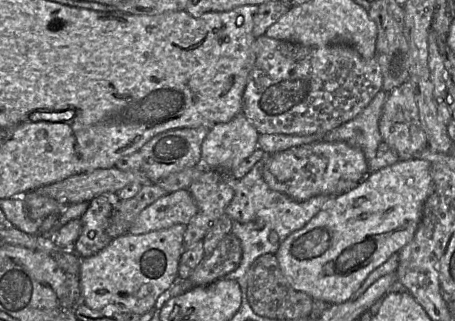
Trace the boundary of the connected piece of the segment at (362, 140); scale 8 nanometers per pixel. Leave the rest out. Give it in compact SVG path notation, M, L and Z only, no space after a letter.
M381 88L370 103L354 119L333 129L322 139L305 144L340 141L359 148L365 155L369 174L394 165L399 160L399 157L391 149L381 156L378 155L378 146L383 142L379 131L379 120L387 94Z

